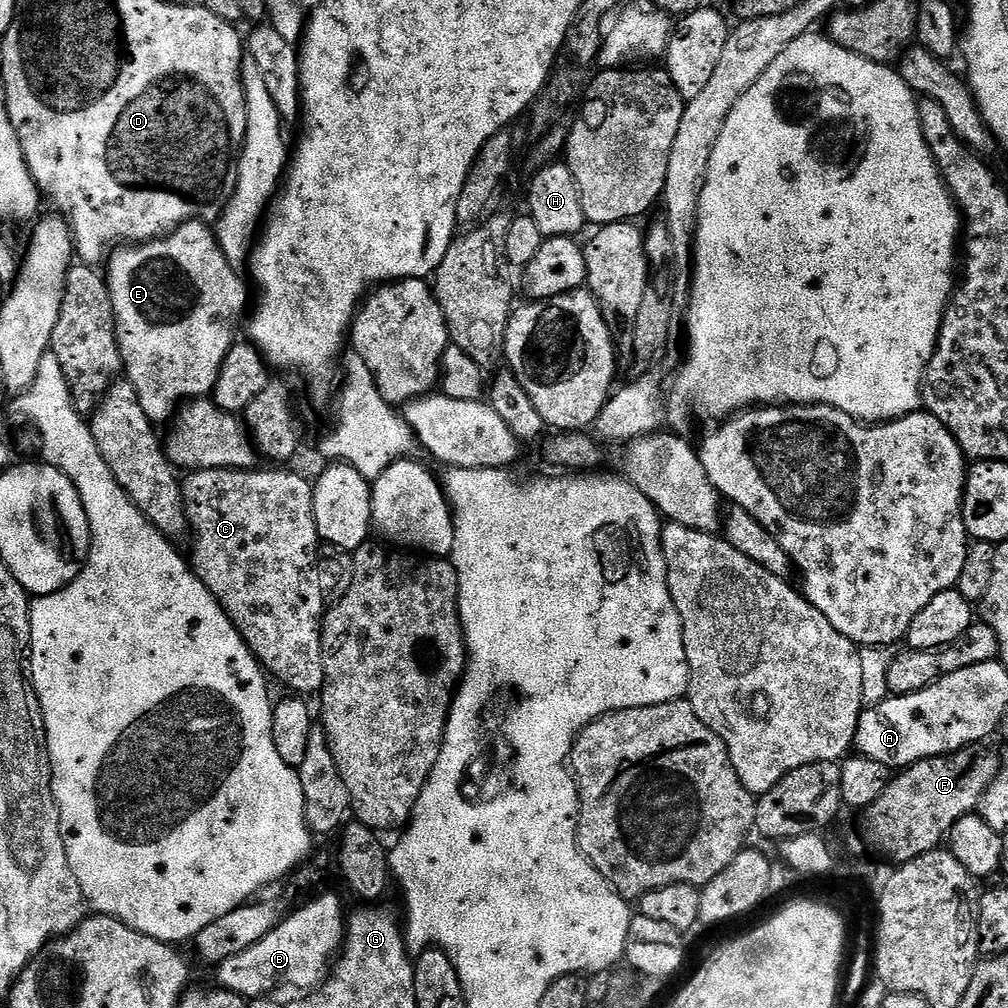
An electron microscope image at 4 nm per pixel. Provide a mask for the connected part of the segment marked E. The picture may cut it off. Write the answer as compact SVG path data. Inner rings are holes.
M198 220L173 228L163 238L117 247L107 257L107 268L106 279L110 302L114 306L123 375L134 386L138 402L149 419L153 422L171 421L181 405L207 397L218 382L218 370L222 370L226 354L237 343L236 323L244 307L245 312L249 307L250 292L248 296L236 274L237 269L225 258L215 231Z

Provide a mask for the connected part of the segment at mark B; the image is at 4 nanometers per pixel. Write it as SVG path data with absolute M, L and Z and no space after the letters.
M328 892L325 896L316 896L309 904L304 904L300 909L297 907L295 910L289 911L285 916L283 922L278 926L274 926L274 930L270 930L270 934L266 934L266 938L262 938L262 942L254 942L254 946L250 946L250 950L242 950L242 954L234 954L230 958L226 958L226 962L215 965L214 972L216 972L215 983L221 988L228 988L231 992L236 992L238 995L245 998L268 998L273 995L272 992L275 988L280 988L283 984L289 984L292 988L308 988L304 990L315 990L328 979L328 973L344 943L344 937L346 935L346 911L340 905L340 900L334 893Z

